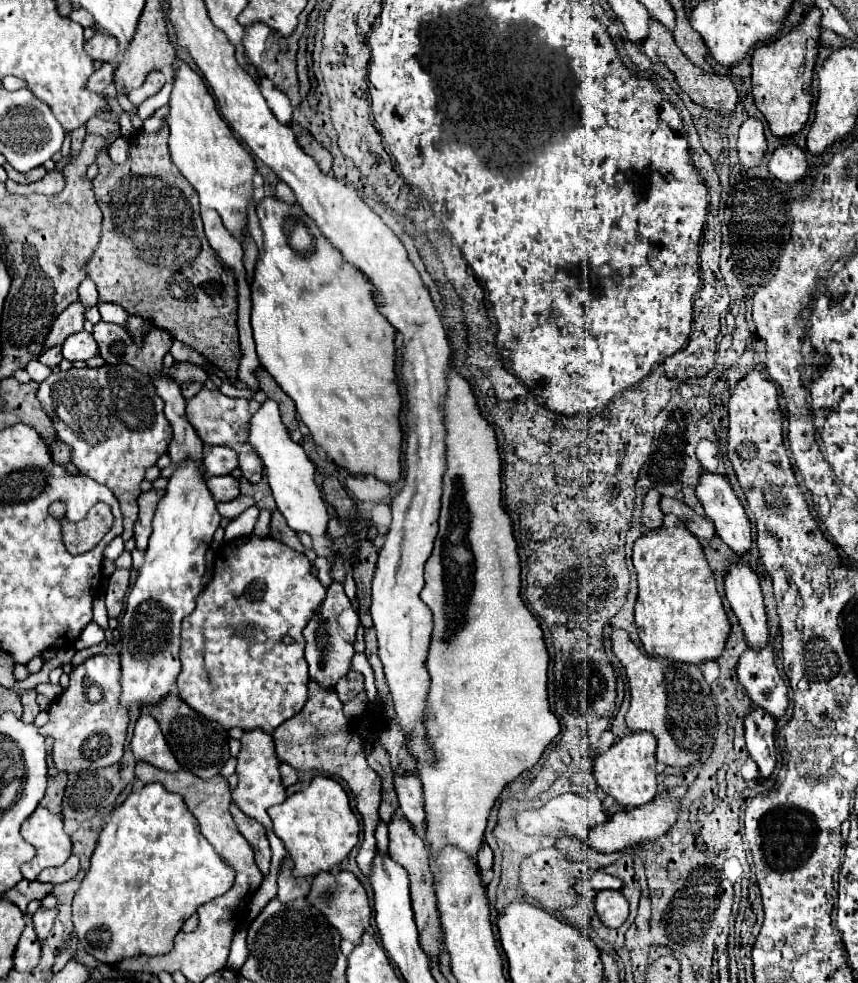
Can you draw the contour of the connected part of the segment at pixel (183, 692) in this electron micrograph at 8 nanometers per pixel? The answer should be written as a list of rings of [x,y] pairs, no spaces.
[[[241,537],[241,539],[235,539],[235,541],[225,541],[215,553],[213,579],[203,589],[203,593],[199,593],[199,597],[195,601],[195,611],[191,615],[187,615],[183,625],[181,625],[181,655],[179,655],[181,657],[181,673],[177,677],[179,697],[187,705],[191,705],[197,713],[207,717],[209,721],[215,721],[215,723],[223,725],[225,729],[241,727],[243,731],[251,731],[255,727],[261,727],[265,733],[273,733],[283,721],[287,721],[295,713],[299,713],[299,709],[303,709],[303,705],[307,701],[309,673],[307,673],[307,661],[303,657],[303,649],[305,649],[303,629],[307,627],[309,619],[317,613],[323,599],[325,599],[325,587],[311,575],[311,563],[303,553],[293,551],[291,547],[287,547],[285,543],[281,543],[273,537],[265,537],[265,539],[261,539],[261,537]]]

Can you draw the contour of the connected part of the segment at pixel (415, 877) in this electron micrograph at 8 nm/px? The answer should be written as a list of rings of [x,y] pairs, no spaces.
[[[393,815],[393,819],[389,821],[389,853],[407,869],[409,879],[411,879],[411,903],[413,903],[413,913],[415,913],[415,923],[419,929],[419,937],[421,937],[421,945],[423,951],[429,957],[439,959],[441,953],[441,945],[439,945],[439,937],[441,933],[441,925],[439,925],[439,911],[437,911],[437,901],[435,901],[435,875],[431,873],[431,863],[429,863],[429,851],[425,841],[415,833],[415,829],[411,827],[411,823],[403,817],[403,815]]]

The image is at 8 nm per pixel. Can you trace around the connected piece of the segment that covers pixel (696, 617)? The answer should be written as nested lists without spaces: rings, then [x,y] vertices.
[[[665,515],[665,525],[641,535],[633,545],[633,565],[639,581],[639,597],[635,605],[635,623],[645,651],[651,657],[667,657],[671,661],[701,665],[715,661],[725,649],[725,641],[731,633],[731,623],[717,593],[715,573],[709,567],[699,539],[685,527],[675,515]]]

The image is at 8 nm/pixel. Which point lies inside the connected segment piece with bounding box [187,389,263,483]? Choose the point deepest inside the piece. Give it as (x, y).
(219, 420)

